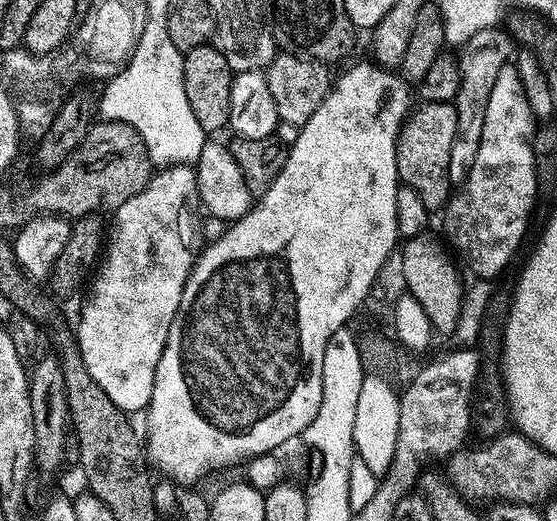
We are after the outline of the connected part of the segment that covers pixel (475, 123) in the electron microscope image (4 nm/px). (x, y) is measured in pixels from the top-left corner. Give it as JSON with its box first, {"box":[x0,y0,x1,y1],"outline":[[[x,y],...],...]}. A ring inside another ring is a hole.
{"box":[449,26,514,184],"outline":[[[499,26],[482,29],[482,33],[474,33],[468,43],[463,44],[459,54],[461,69],[461,85],[454,100],[458,129],[454,137],[454,145],[450,149],[449,180],[453,184],[463,184],[470,173],[470,165],[474,165],[474,157],[478,157],[478,145],[482,145],[482,124],[486,121],[486,104],[490,101],[490,89],[494,89],[494,81],[498,81],[498,73],[509,66],[514,55],[514,40],[507,30]]]}

